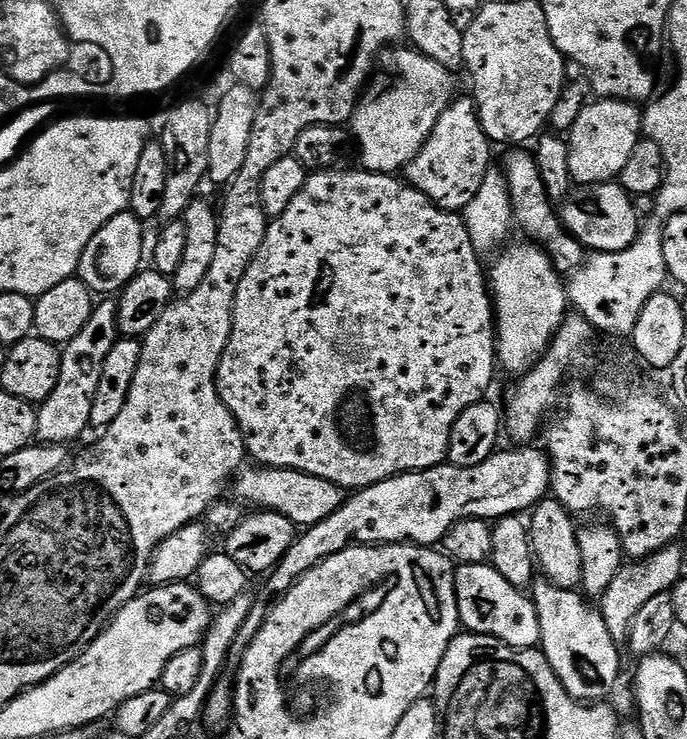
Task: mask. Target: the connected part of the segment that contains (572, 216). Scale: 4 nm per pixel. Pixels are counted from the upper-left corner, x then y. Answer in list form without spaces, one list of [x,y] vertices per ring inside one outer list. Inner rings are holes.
[[[619,183],[586,184],[577,187],[563,205],[562,223],[585,249],[617,252],[626,250],[640,234],[642,220],[636,217],[633,197]]]

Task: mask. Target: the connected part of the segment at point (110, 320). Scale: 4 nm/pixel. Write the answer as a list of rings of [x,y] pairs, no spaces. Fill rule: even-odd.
[[[101,299],[93,307],[90,322],[82,326],[80,333],[69,344],[63,345],[58,386],[54,386],[50,398],[46,398],[38,408],[36,440],[41,445],[69,446],[68,444],[74,443],[84,431],[89,431],[90,406],[94,406],[98,378],[102,378],[102,362],[106,362],[106,354],[110,354],[110,346],[114,346],[114,342],[118,339],[117,314],[118,303],[115,299]]]

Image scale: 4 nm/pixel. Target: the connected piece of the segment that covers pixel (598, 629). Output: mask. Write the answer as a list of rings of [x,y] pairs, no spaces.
[[[547,578],[537,579],[530,595],[538,610],[539,647],[562,686],[581,702],[608,698],[620,680],[621,649],[610,636],[599,607],[592,605],[591,608],[588,605],[591,603],[576,588],[563,588]]]

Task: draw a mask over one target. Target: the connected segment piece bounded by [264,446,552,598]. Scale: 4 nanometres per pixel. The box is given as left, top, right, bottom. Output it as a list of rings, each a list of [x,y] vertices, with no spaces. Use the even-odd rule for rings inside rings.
[[[516,446],[513,452],[497,450],[486,462],[478,466],[459,468],[450,463],[437,464],[421,472],[403,472],[400,476],[391,476],[369,488],[353,491],[330,518],[305,528],[286,550],[286,554],[276,563],[276,567],[267,573],[264,592],[271,598],[284,596],[314,566],[342,550],[358,544],[423,544],[436,546],[459,520],[487,520],[495,522],[504,516],[527,513],[549,495],[552,486],[552,461],[547,451],[536,446]]]

